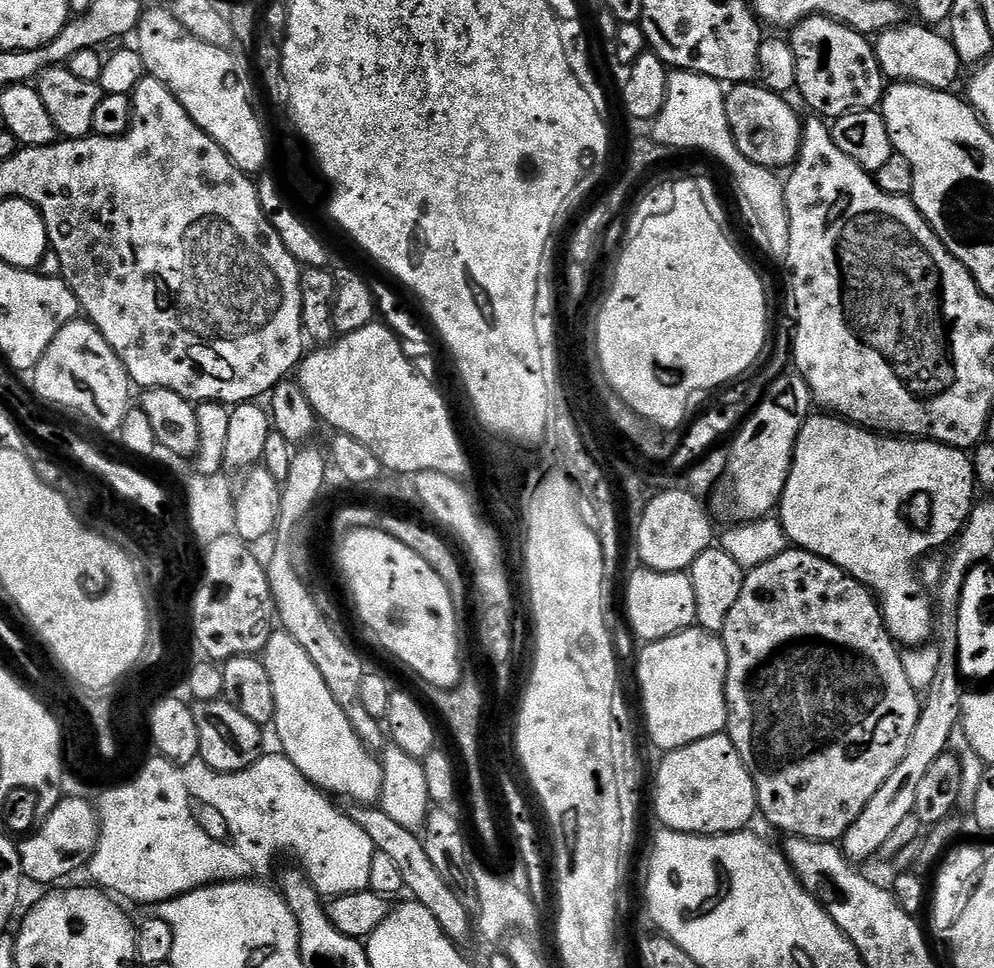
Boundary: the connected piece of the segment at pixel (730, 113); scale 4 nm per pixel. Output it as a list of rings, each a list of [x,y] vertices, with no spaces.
[[[756,82],[729,87],[724,98],[726,118],[730,122],[738,150],[742,150],[750,162],[763,168],[787,169],[796,163],[796,155],[800,152],[802,120],[796,117],[795,110],[784,100],[787,99],[781,93],[772,92]]]

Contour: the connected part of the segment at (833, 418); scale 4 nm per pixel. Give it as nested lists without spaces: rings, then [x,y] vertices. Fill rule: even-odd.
[[[820,414],[824,416],[809,415],[807,422],[796,439],[796,449],[792,455],[792,469],[788,475],[788,481],[784,487],[784,493],[778,505],[778,519],[784,528],[784,535],[797,548],[821,556],[829,560],[834,566],[838,566],[847,576],[853,576],[856,581],[871,590],[880,606],[880,613],[884,616],[884,627],[888,629],[892,639],[897,645],[911,650],[927,645],[934,636],[934,604],[924,591],[925,585],[918,575],[918,565],[935,548],[943,544],[951,545],[960,535],[960,529],[968,523],[968,516],[972,512],[972,505],[978,496],[976,483],[976,471],[972,465],[972,456],[963,448],[951,448],[949,444],[937,444],[935,440],[921,440],[919,438],[901,438],[891,434],[869,432],[858,424],[851,424],[848,420],[841,420],[835,414]]]

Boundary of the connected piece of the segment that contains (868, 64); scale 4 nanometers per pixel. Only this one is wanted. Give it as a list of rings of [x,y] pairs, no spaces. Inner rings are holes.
[[[808,16],[791,29],[790,43],[796,63],[796,88],[817,117],[866,112],[883,101],[886,77],[876,61],[873,41],[864,33],[825,16]]]

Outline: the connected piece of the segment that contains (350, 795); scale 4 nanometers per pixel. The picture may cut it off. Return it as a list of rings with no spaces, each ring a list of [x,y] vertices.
[[[283,630],[273,631],[272,637],[266,642],[262,659],[266,666],[266,674],[270,674],[270,686],[274,686],[274,710],[276,718],[274,729],[280,739],[279,751],[302,770],[302,774],[311,784],[331,794],[333,797],[345,796],[348,800],[356,800],[357,805],[372,806],[380,799],[382,790],[382,770],[379,759],[360,741],[356,734],[357,728],[350,726],[342,706],[334,702],[334,694],[330,694],[330,686],[318,674],[318,666],[310,662],[310,654],[294,642],[290,633]]]

